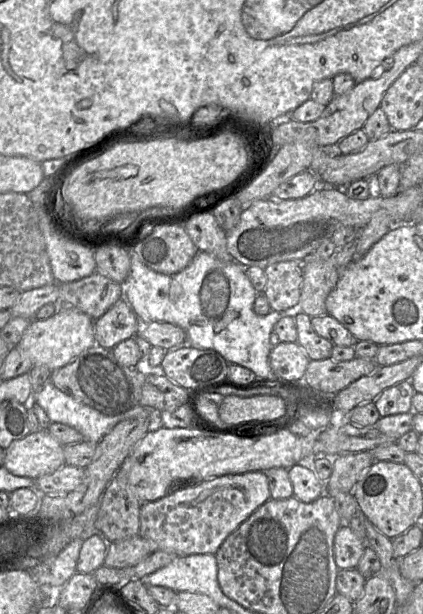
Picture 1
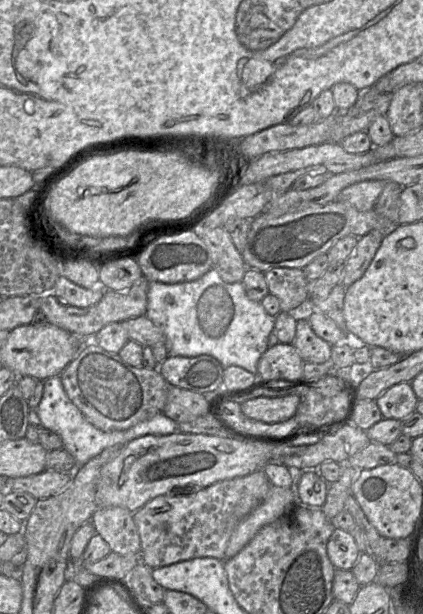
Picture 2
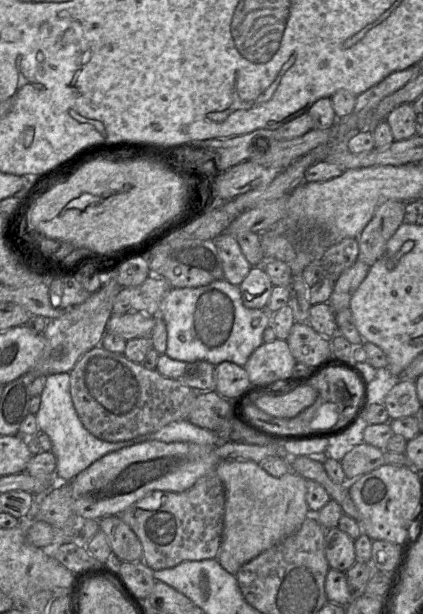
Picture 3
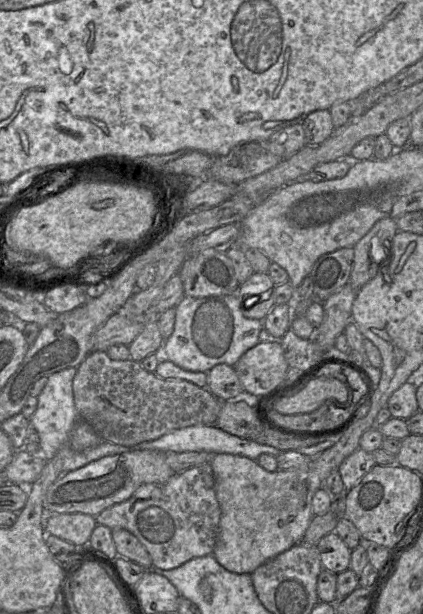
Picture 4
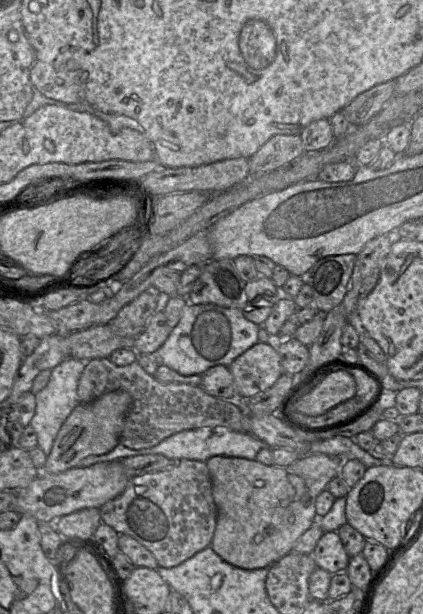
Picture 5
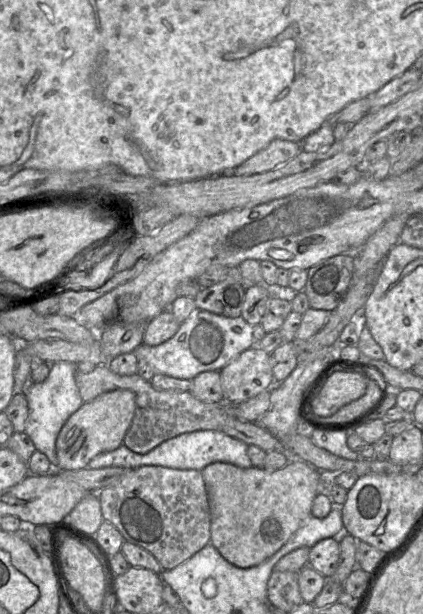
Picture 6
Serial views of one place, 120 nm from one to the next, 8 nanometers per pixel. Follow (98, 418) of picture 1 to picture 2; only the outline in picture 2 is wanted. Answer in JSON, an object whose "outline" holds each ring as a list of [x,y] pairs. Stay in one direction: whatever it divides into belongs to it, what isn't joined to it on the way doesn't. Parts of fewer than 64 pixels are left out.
{"outline":[[[60,375],[45,379],[43,384],[43,395],[38,407],[36,408],[36,412],[43,427],[54,431],[61,437],[63,448],[74,457],[77,468],[85,465],[89,460],[108,447],[114,445],[126,445],[131,440],[146,435],[169,435],[178,432],[178,423],[163,413],[158,413],[125,430],[112,432],[102,431],[91,424],[69,399],[64,390]]]}

